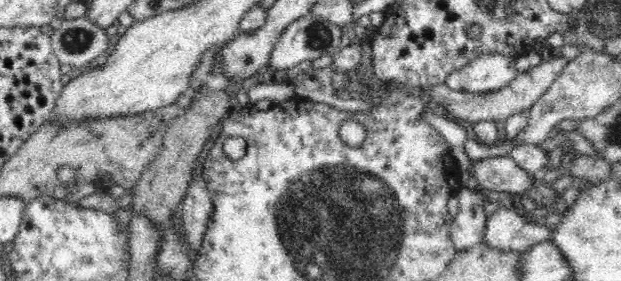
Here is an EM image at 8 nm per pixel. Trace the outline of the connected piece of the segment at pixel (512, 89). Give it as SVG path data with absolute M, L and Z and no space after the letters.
M563 55L552 56L552 58L546 62L542 61L542 64L530 68L524 72L517 72L514 80L510 81L510 84L506 84L504 88L496 90L496 92L488 93L476 93L466 91L455 91L448 88L446 83L439 85L428 86L422 90L425 98L434 98L436 100L433 104L442 106L444 110L448 111L448 117L455 120L462 120L462 122L474 123L481 120L494 120L501 124L509 117L522 110L531 109L534 106L534 102L550 88L550 85L558 78L558 75L564 70L567 65L567 59Z

